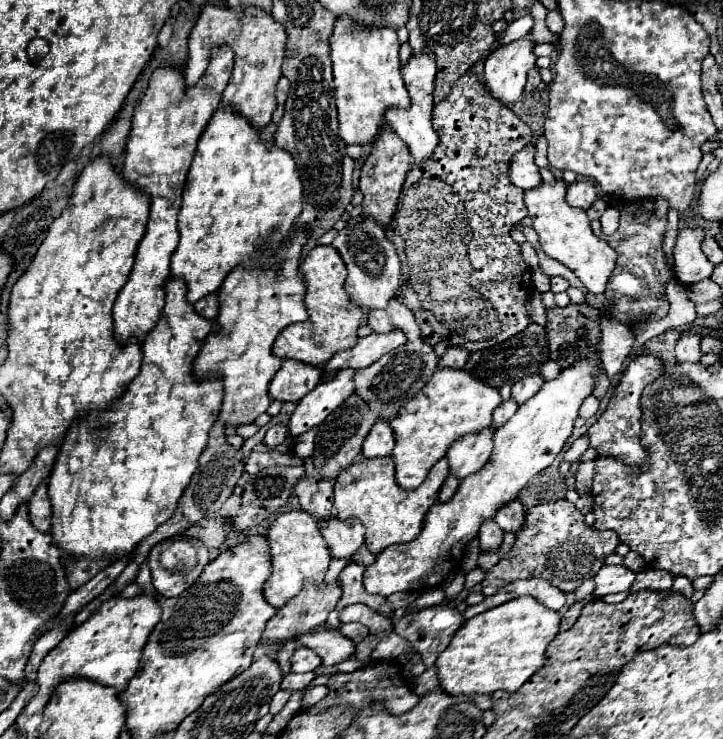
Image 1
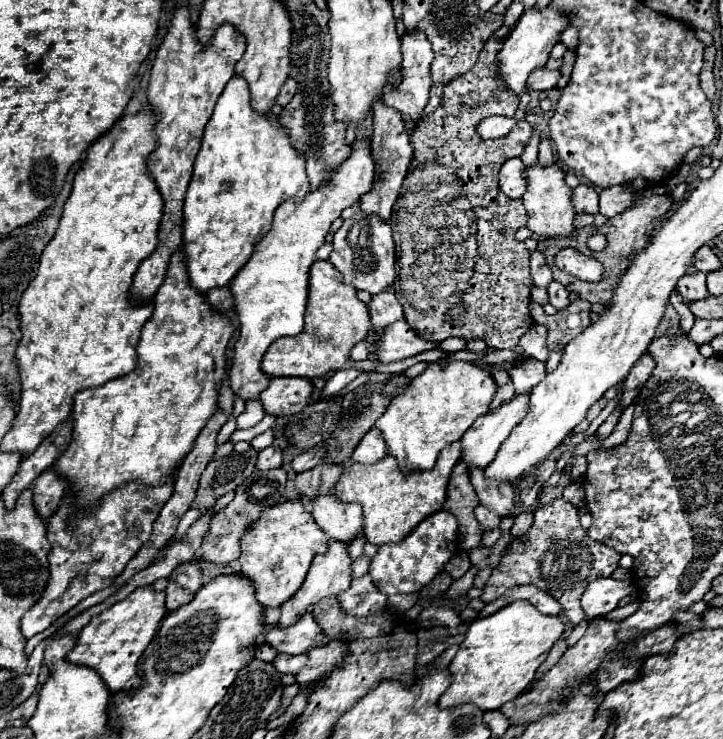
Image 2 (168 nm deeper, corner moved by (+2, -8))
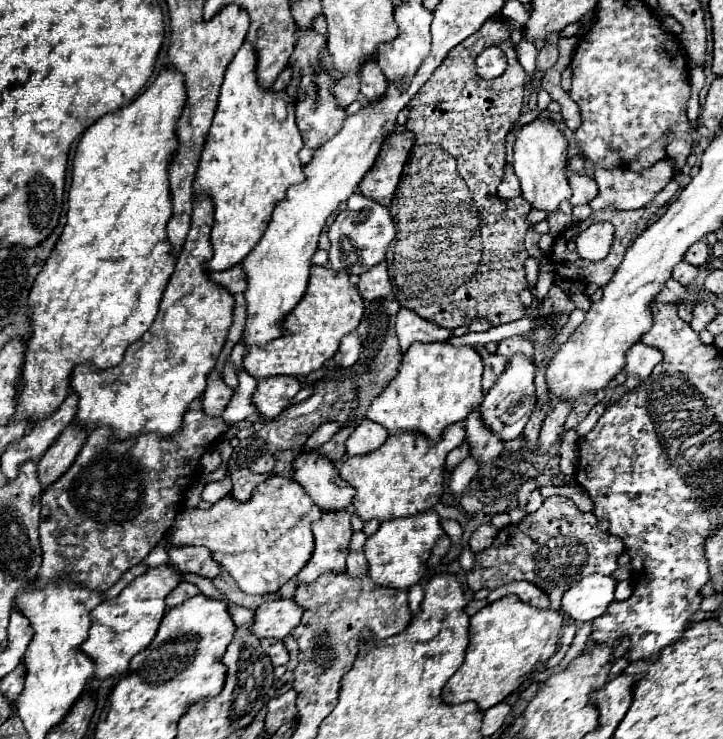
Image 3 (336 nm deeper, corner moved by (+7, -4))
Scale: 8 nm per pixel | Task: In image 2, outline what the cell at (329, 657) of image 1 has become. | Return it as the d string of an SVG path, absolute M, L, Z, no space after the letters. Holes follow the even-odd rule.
M310 612L300 614L296 624L288 628L274 626L266 634L266 642L276 650L276 652L286 652L286 654L304 654L310 646L316 646L324 636L318 630L318 624L314 622L314 616Z

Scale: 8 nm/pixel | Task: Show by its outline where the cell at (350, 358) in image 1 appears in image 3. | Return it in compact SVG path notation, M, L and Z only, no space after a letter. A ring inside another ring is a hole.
M401 308L397 312L395 332L397 332L397 338L399 338L401 352L407 352L413 342L443 342L443 340L453 336L451 330L441 328L433 322L427 322L407 308Z

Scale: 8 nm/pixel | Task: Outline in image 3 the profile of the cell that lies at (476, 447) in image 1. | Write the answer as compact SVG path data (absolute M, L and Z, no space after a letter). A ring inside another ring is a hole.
M515 356L507 364L505 372L501 374L501 378L493 384L493 390L489 390L485 394L485 400L479 406L479 412L481 412L483 424L493 434L501 436L501 442L509 442L509 440L517 438L523 432L527 420L531 418L533 408L535 408L535 402L537 402L533 378L535 378L535 364L531 364L525 356Z

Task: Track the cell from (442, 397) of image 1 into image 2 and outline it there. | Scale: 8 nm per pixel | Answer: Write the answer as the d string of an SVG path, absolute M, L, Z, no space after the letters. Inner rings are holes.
M454 360L446 364L428 364L428 368L408 384L404 394L398 394L392 398L386 412L376 420L376 428L382 432L386 440L388 454L392 454L398 460L402 470L430 470L436 464L440 450L460 440L462 434L474 424L474 420L486 414L496 388L498 386L494 378L480 366L474 366L472 362Z

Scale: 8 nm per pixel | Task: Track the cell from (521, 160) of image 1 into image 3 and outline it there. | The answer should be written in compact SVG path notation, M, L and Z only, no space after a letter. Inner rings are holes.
M511 164L505 166L505 176L503 176L503 180L501 180L499 188L497 188L497 194L499 194L501 198L517 198L517 196L521 196L519 180L517 180Z

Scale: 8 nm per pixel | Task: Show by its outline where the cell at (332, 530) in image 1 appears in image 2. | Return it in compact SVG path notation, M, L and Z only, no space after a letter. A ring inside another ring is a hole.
M332 492L312 500L312 516L334 540L352 542L362 530L362 506L344 504Z

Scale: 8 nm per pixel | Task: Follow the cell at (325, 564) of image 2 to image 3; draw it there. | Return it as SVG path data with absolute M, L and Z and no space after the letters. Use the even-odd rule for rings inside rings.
M329 512L313 524L315 550L305 568L297 574L295 586L315 582L325 572L343 572L351 540L351 514Z

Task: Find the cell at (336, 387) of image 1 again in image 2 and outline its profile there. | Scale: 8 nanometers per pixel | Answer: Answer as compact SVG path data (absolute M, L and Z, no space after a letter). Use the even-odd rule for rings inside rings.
M346 368L346 370L338 370L328 382L326 382L326 388L322 390L322 396L326 396L326 398L330 398L330 396L334 396L334 394L338 394L348 382L352 382L356 376L360 374L360 370L358 368Z

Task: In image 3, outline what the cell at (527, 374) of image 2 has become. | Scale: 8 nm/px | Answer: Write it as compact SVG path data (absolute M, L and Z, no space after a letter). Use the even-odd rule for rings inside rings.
M511 336L511 338L505 338L499 342L497 346L497 352L503 354L503 358L513 358L513 354L525 354L531 362L535 362L535 350L533 350L533 344L523 338L523 336Z

